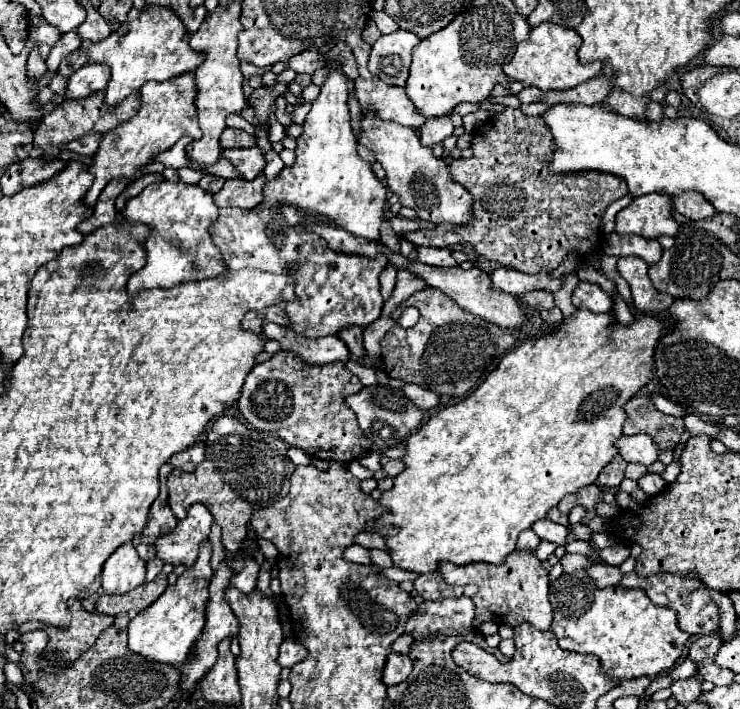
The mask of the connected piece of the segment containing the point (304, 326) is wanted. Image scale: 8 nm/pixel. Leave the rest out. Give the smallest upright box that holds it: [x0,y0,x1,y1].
[212,65,386,338]

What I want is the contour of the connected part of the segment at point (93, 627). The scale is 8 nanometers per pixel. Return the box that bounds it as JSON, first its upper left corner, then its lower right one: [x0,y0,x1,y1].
[18,599,112,673]

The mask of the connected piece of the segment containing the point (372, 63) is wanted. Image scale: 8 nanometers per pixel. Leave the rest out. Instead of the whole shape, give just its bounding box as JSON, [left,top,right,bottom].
[368,29,418,87]

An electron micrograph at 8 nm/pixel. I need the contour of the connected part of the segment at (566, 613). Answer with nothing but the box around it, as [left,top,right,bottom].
[550,571,690,679]

